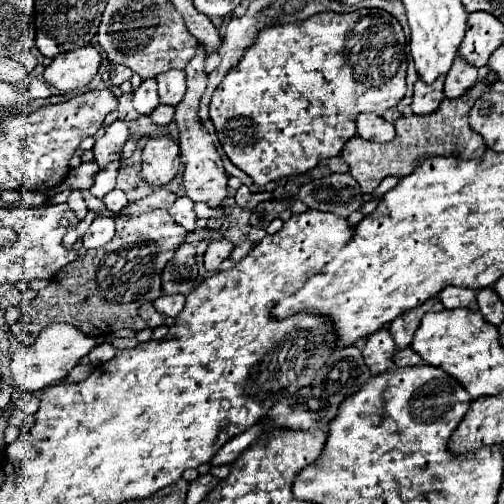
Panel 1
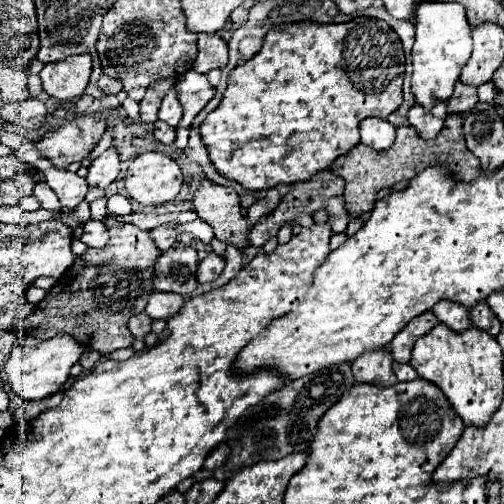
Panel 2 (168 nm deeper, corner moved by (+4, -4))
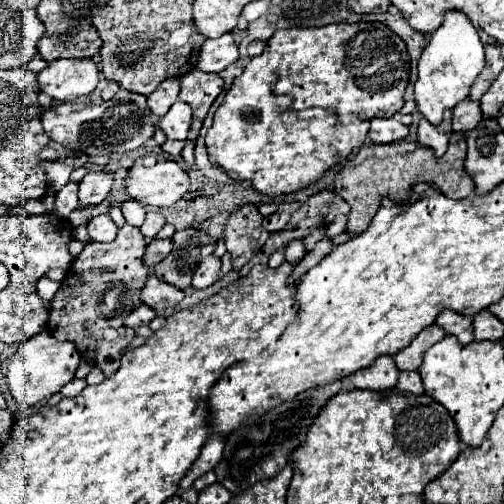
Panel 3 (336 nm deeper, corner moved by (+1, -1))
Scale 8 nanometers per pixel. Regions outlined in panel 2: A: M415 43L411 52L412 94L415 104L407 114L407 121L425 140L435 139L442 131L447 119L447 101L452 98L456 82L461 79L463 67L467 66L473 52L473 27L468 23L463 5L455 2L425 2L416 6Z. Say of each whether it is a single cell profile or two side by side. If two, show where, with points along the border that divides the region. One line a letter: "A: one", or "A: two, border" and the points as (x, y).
A: two, border (446, 102), (439, 101), (427, 111), (419, 104), (415, 104)

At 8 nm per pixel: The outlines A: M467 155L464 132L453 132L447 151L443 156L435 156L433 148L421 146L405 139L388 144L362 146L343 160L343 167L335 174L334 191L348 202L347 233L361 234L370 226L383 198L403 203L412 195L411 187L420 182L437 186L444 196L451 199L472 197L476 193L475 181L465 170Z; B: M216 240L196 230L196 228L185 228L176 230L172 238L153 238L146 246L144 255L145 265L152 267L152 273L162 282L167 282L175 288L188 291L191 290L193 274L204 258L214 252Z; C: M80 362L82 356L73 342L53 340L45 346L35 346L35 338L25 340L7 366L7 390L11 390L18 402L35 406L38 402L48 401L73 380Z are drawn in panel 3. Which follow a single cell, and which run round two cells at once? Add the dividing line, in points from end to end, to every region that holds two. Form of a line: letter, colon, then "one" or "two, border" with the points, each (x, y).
A: one
B: two, border (172, 238), (173, 246), (170, 252), (152, 267)
C: one

